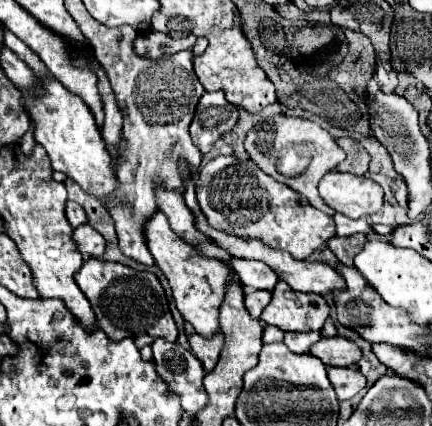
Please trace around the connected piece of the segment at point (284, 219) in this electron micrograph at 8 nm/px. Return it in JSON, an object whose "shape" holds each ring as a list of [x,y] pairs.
{"shape":[[[217,156],[201,166],[195,188],[199,208],[215,230],[239,238],[257,238],[269,248],[289,252],[295,258],[309,258],[335,236],[335,222],[331,216],[313,208],[289,186],[267,176],[251,160],[243,162],[235,156]]]}

